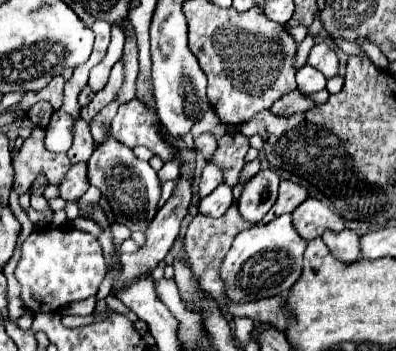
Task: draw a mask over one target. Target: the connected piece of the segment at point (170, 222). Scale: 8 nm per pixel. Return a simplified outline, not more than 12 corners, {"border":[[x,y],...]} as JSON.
{"border":[[189,162],[171,198],[157,212],[145,244],[125,256],[125,278],[151,272],[179,234],[191,204]]}

